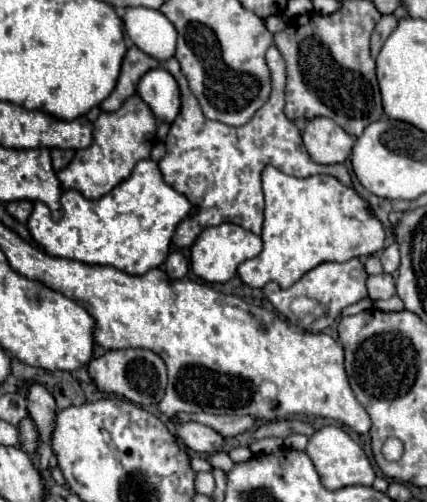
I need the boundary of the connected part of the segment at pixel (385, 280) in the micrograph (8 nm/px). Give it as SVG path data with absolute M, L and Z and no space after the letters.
M376 274L376 276L370 276L368 282L368 296L372 300L378 300L378 298L390 298L396 294L396 284L394 284L394 278L390 274Z

